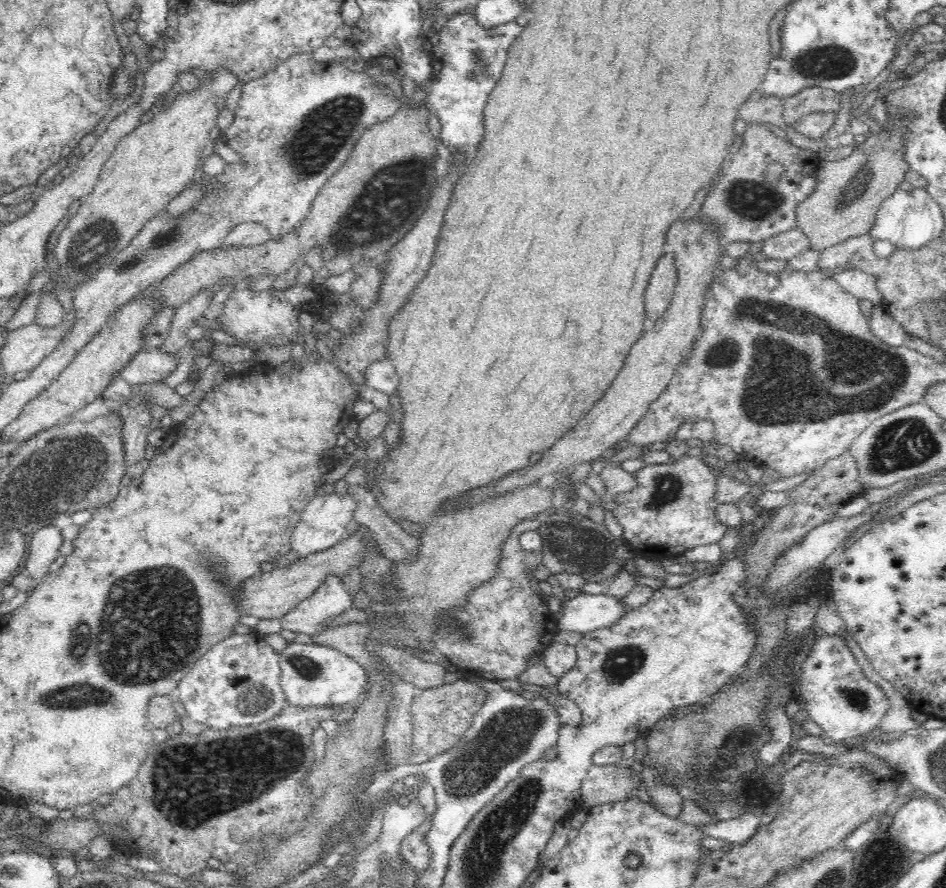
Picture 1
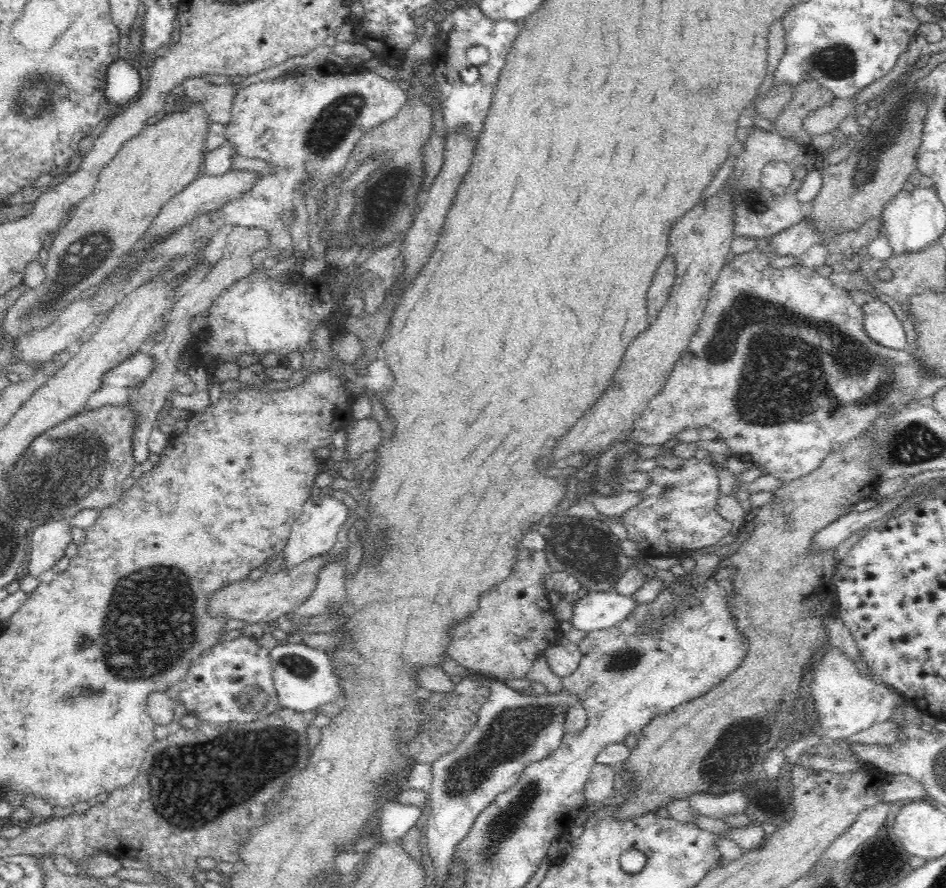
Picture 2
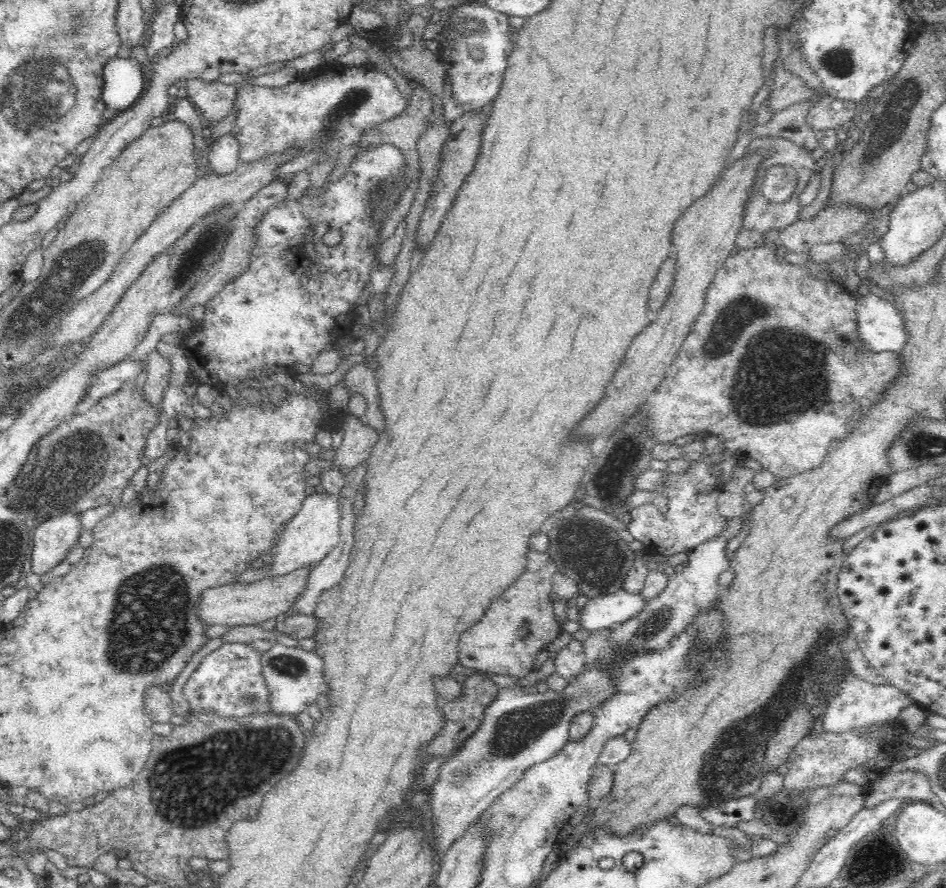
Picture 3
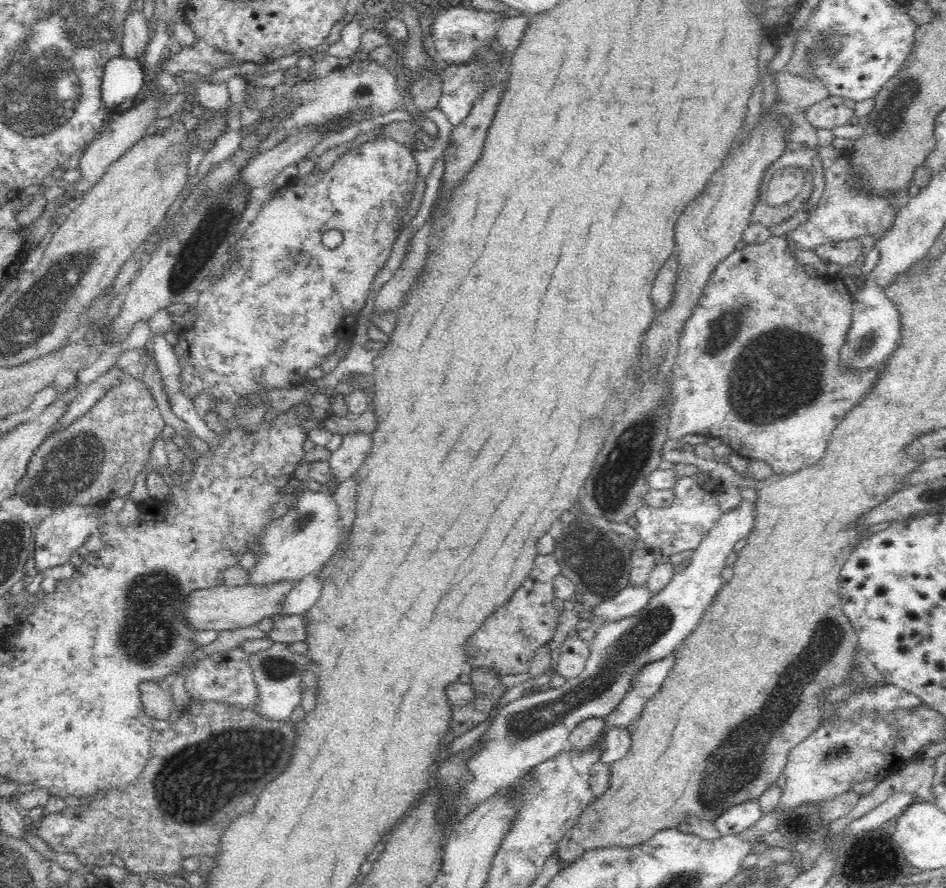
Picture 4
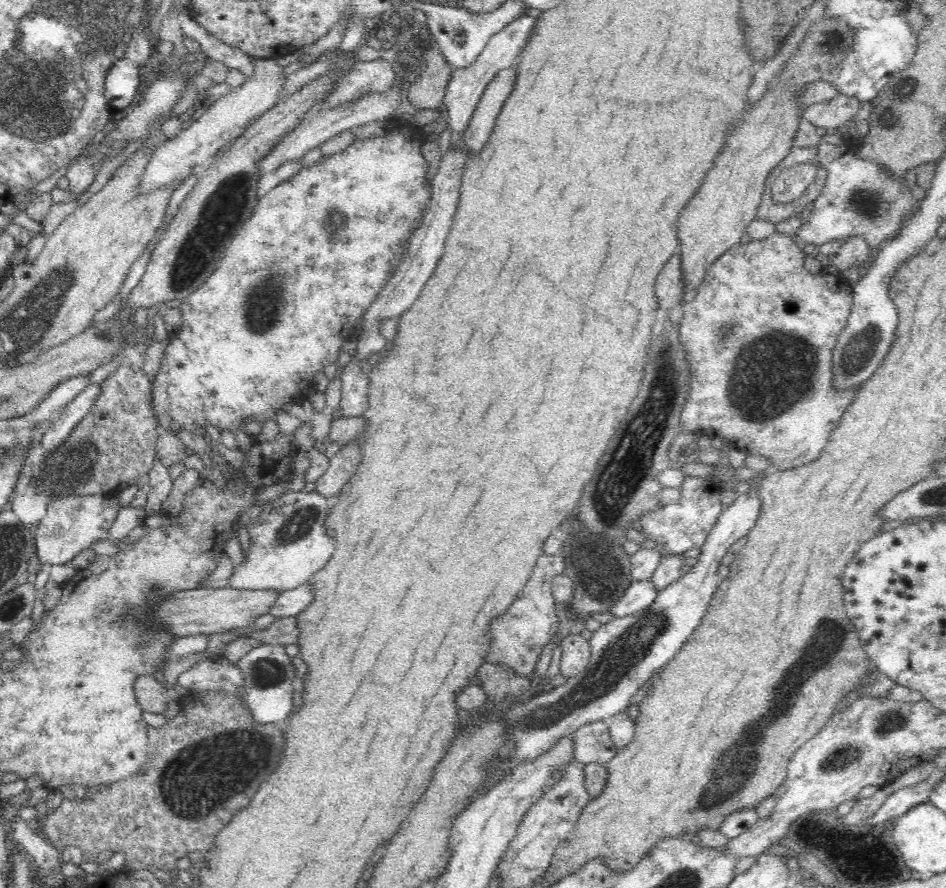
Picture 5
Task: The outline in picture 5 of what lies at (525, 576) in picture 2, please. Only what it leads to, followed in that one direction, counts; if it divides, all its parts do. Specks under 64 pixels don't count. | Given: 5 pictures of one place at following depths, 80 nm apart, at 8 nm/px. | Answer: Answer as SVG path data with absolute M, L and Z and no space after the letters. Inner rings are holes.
M559 553L554 556L542 556L538 560L532 576L528 578L526 588L518 594L518 598L506 610L506 614L492 620L492 626L490 626L492 640L486 654L486 662L506 665L523 677L534 678L528 675L534 672L540 652L546 644L550 644L550 640L560 630L560 622L556 615L557 601L552 592L553 580L555 576L567 571L565 558Z

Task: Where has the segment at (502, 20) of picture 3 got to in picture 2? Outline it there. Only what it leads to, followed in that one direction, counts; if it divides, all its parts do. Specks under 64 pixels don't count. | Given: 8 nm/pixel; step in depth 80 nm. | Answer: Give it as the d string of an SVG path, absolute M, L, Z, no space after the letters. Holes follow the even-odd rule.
M477 3L458 6L446 14L446 18L438 18L442 24L438 24L437 42L430 59L433 64L433 82L436 82L435 86L441 94L439 101L444 127L447 134L466 129L471 138L479 138L501 70L520 28L512 20L486 18ZM472 46L484 46L489 52L488 60L477 67L466 59L466 52Z

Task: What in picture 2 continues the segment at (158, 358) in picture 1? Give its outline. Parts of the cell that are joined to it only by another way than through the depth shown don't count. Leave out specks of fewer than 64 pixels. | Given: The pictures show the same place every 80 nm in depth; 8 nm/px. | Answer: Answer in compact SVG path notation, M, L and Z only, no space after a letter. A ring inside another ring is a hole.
M138 352L108 372L104 376L103 386L99 390L105 387L134 388L137 384L146 381L155 369L154 358L151 358L149 354Z

